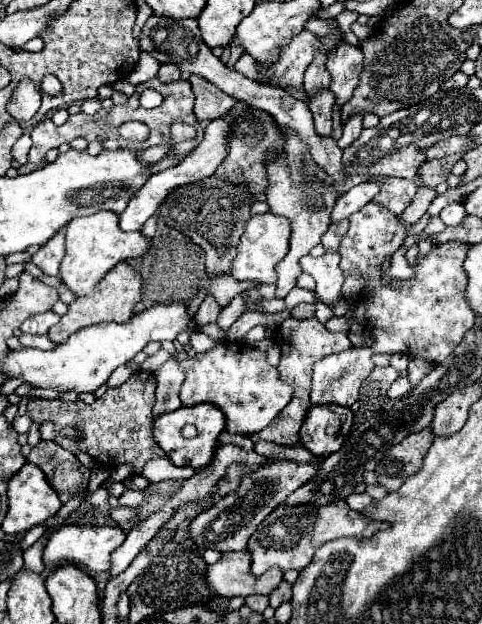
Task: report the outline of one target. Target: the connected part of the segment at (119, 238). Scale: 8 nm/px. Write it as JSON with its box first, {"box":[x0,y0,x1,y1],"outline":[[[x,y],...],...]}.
{"box":[60,212,150,296],"outline":[[[96,212],[92,216],[74,218],[66,226],[66,256],[60,264],[60,278],[76,296],[90,294],[98,280],[102,280],[104,274],[110,272],[110,268],[114,268],[118,262],[140,258],[150,250],[148,236],[142,232],[122,232],[118,220],[120,218],[114,212]]]}

